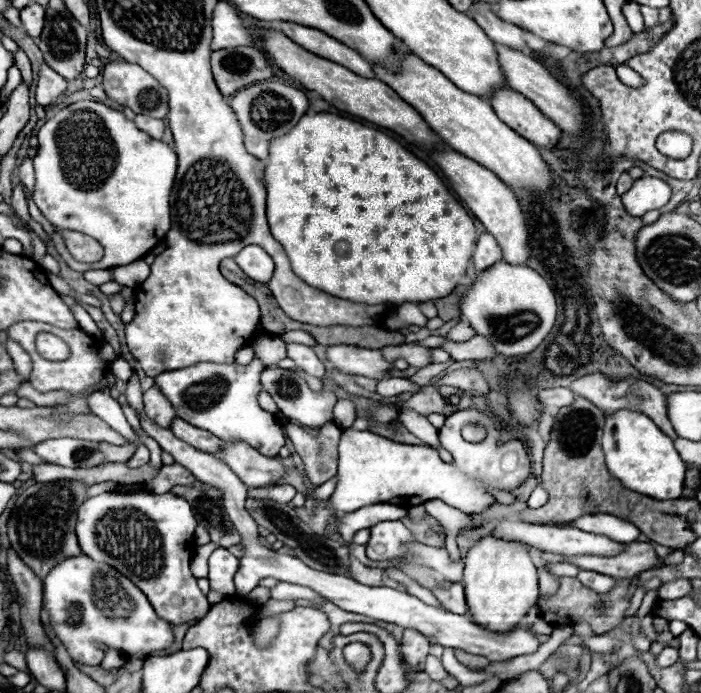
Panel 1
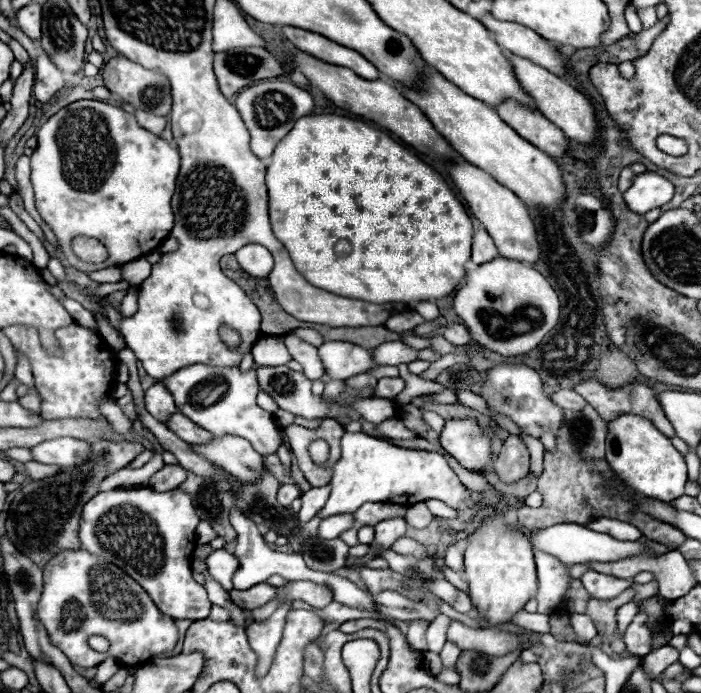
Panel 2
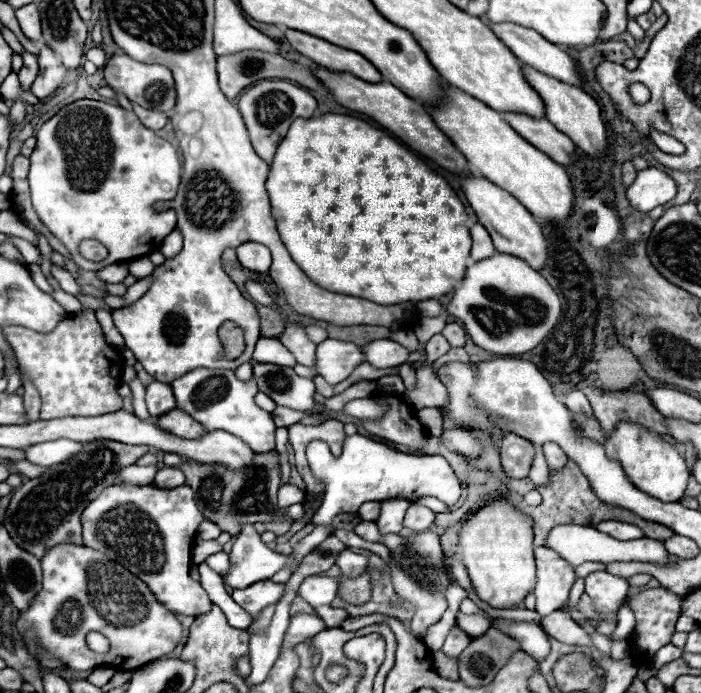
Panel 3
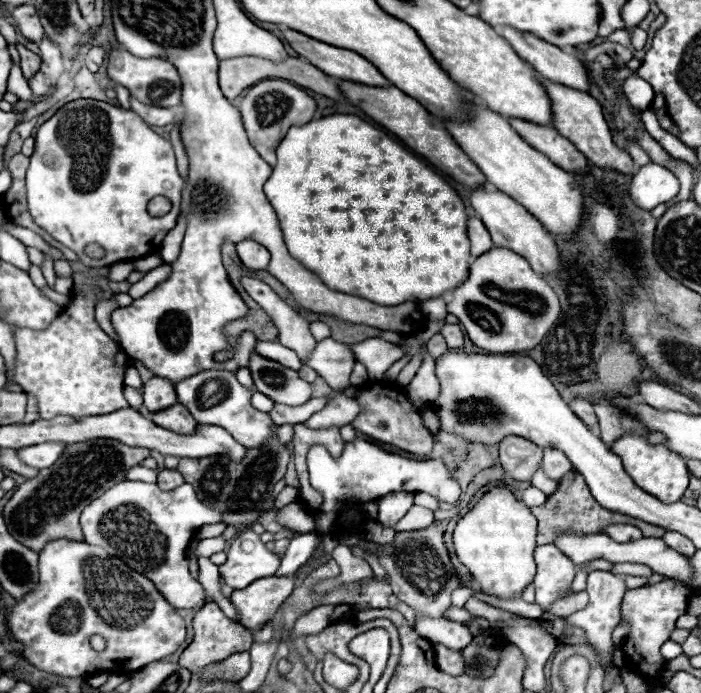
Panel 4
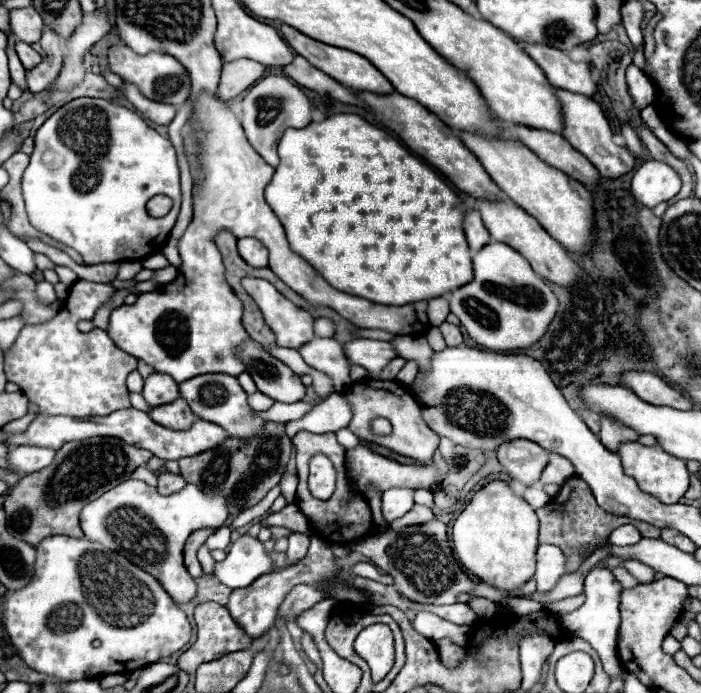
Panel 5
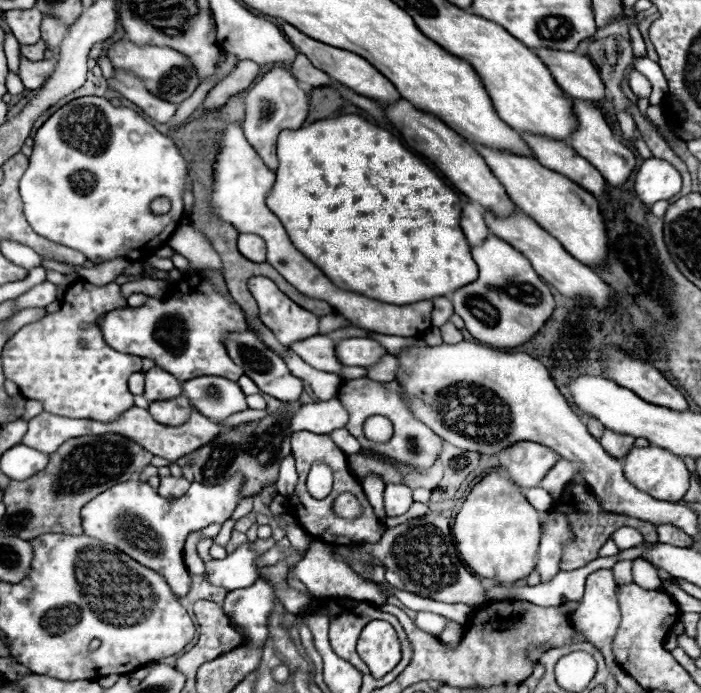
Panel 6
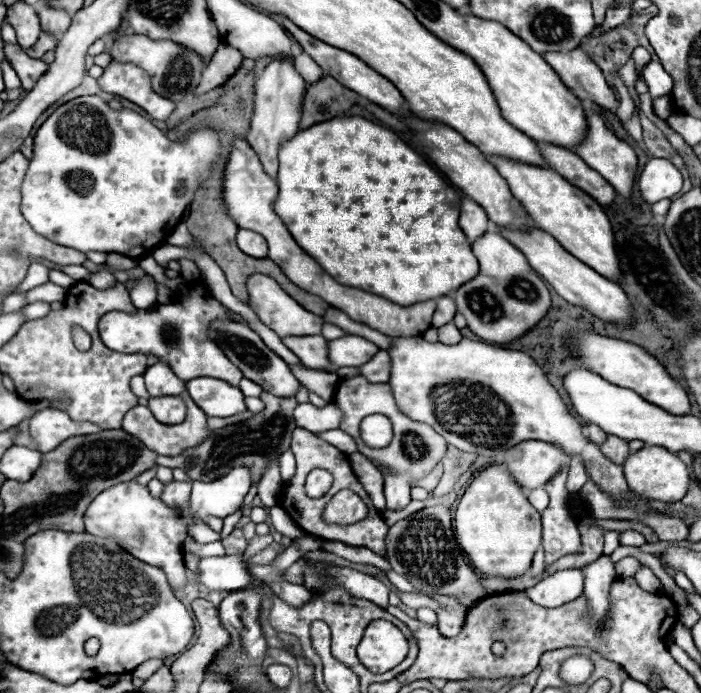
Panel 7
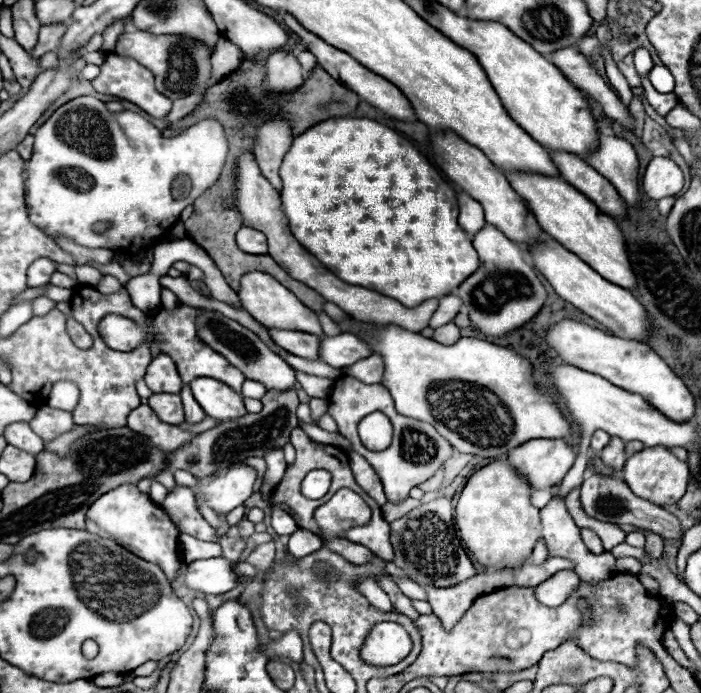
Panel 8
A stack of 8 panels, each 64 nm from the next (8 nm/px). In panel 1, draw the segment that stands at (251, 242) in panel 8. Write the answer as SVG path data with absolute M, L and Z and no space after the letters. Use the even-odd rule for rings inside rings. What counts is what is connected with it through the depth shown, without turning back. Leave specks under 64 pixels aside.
M246 246L234 256L234 260L244 270L244 274L256 282L268 284L274 274L274 262L260 246Z

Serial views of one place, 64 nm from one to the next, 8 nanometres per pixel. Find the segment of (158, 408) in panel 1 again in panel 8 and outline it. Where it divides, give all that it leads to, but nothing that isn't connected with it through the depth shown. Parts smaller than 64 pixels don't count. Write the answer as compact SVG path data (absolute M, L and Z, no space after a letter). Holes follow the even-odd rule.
M158 354L156 360L152 360L152 364L148 366L148 372L144 376L148 388L156 394L166 392L166 394L178 394L182 390L182 380L176 372L174 362L166 356L166 354Z

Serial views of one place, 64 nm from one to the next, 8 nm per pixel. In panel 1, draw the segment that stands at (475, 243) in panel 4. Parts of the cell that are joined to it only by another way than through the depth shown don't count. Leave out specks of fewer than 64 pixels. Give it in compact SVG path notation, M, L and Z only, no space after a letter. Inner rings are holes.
M482 234L474 248L474 256L472 256L474 266L480 272L484 272L484 270L488 270L488 266L494 266L500 260L502 260L502 250L500 250L498 242L490 234Z

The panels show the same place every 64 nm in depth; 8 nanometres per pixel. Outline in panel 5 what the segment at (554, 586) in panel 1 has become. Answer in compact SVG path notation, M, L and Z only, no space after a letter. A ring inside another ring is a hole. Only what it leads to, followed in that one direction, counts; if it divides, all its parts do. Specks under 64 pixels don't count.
M540 544L536 552L536 574L534 574L538 592L550 592L564 574L568 574L568 570L562 550L554 544Z

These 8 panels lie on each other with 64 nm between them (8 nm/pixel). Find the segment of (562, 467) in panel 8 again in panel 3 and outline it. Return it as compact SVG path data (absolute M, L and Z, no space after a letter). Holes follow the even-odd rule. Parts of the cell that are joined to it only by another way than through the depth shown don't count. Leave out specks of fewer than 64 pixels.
M506 434L502 440L502 470L510 478L526 478L532 458L534 458L534 448L528 440L516 436L516 434Z

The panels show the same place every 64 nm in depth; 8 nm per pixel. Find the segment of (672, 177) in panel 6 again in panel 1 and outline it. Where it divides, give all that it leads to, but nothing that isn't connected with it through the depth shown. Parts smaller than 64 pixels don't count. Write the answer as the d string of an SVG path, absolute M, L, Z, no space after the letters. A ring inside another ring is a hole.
M642 176L634 180L632 188L622 196L622 204L628 214L644 216L650 210L660 210L670 200L670 186L660 178Z

